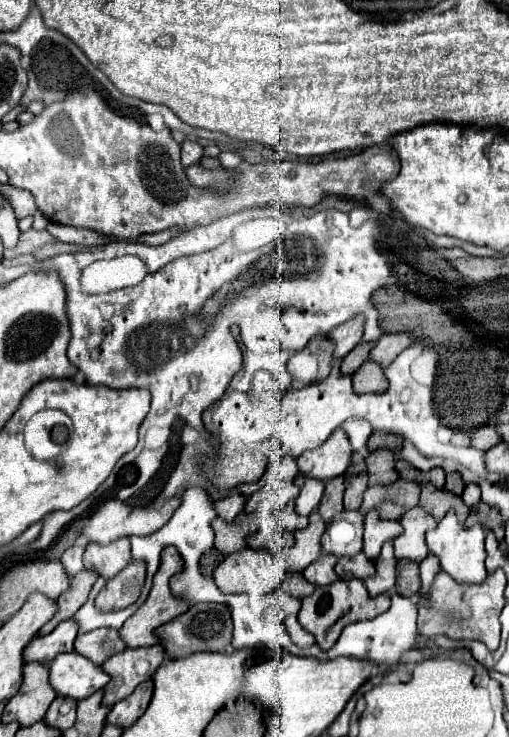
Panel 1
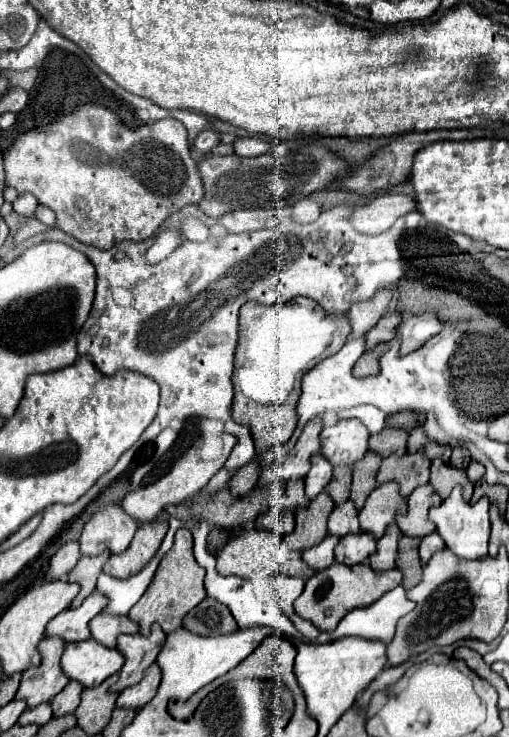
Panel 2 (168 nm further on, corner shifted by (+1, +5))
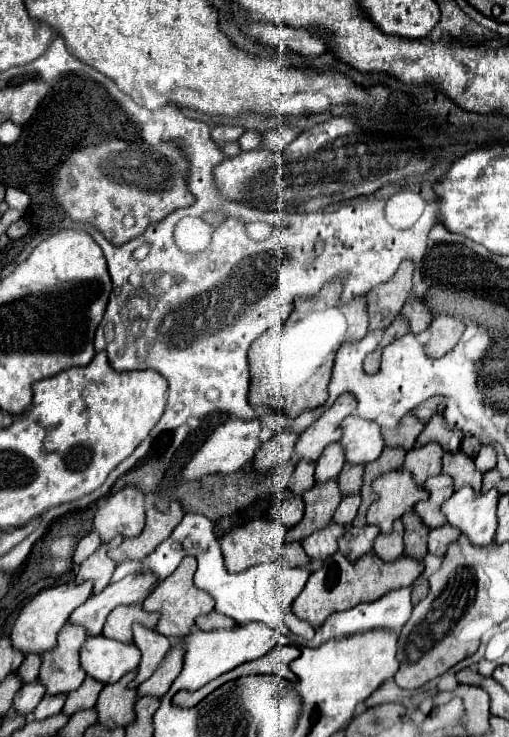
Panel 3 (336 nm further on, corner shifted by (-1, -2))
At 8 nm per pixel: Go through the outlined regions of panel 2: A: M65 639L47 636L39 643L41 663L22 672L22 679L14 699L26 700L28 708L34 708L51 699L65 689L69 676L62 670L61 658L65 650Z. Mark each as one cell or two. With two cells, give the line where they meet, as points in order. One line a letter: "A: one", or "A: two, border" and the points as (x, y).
A: one

